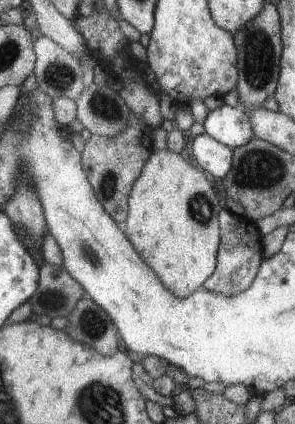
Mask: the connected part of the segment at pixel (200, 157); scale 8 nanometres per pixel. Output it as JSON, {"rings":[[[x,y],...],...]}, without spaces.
{"rings":[[[207,133],[194,136],[191,154],[202,170],[214,178],[221,179],[231,170],[232,149],[213,140]]]}

